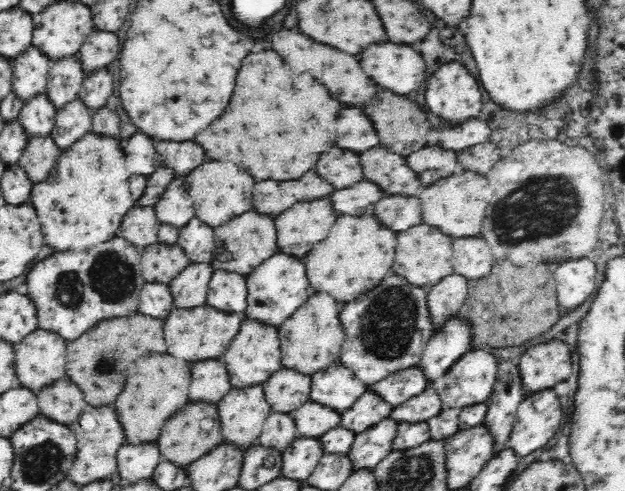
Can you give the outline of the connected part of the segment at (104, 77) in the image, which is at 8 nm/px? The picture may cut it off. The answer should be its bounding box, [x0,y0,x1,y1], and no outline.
[79,69,115,114]

